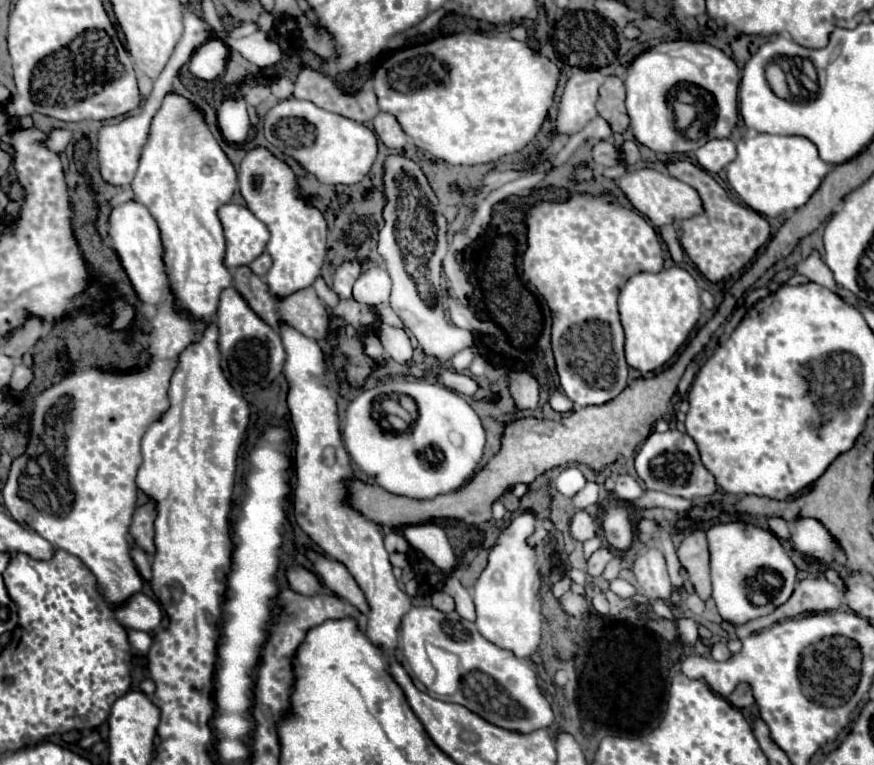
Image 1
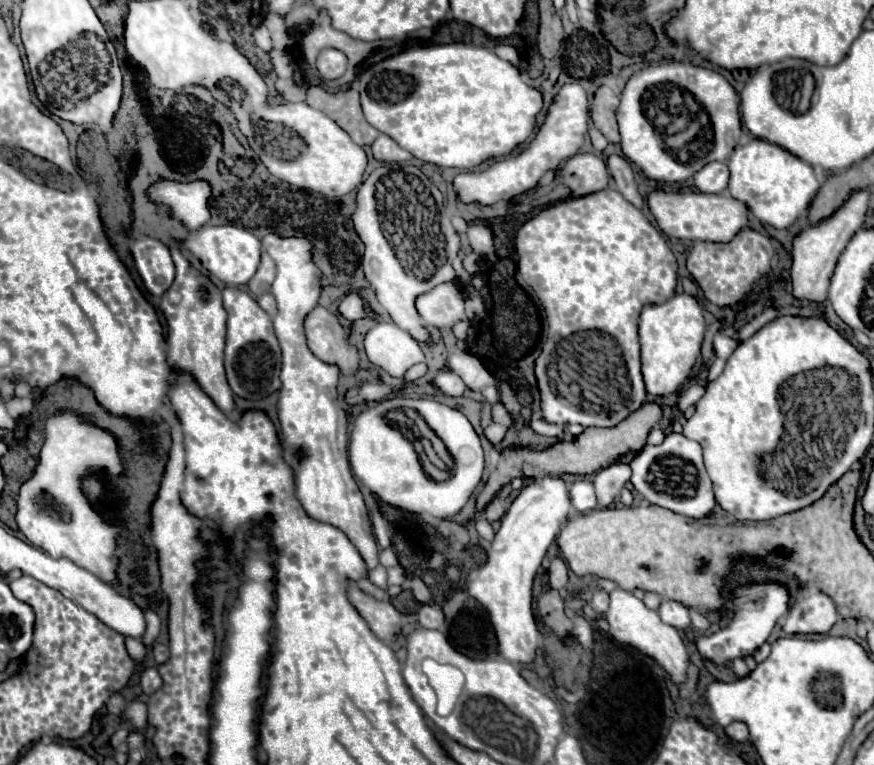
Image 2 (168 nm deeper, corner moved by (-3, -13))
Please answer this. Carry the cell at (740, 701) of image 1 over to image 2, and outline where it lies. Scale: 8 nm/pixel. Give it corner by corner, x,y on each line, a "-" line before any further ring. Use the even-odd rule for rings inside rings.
732,722
730,726
726,726
726,734
736,742
744,742
748,740
748,726
744,722

